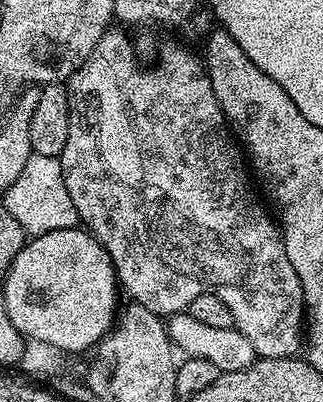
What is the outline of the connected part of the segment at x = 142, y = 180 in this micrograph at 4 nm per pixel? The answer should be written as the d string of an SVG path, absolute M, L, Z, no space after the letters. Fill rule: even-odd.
M115 31L106 32L101 42L93 46L93 54L85 58L83 65L65 84L69 94L69 142L65 142L65 150L57 159L65 178L65 190L69 190L73 206L77 206L80 221L91 235L103 243L103 249L107 251L115 267L115 275L122 291L128 292L134 303L145 306L145 310L161 318L170 318L177 312L186 312L193 298L201 294L217 294L217 298L221 298L221 302L229 306L229 314L233 314L234 328L245 334L249 342L253 342L256 357L276 360L295 356L298 348L300 351L301 337L305 332L301 278L297 278L297 270L293 270L293 262L289 262L289 254L285 254L280 225L273 219L270 211L267 213L263 209L258 194L251 189L252 177L245 163L244 149L237 143L228 125L225 114L217 102L217 94L213 94L213 86L207 77L204 61L179 44L167 44L160 50L159 61L152 68L142 68L138 58L135 57L135 48L131 45L130 38L123 32Z

